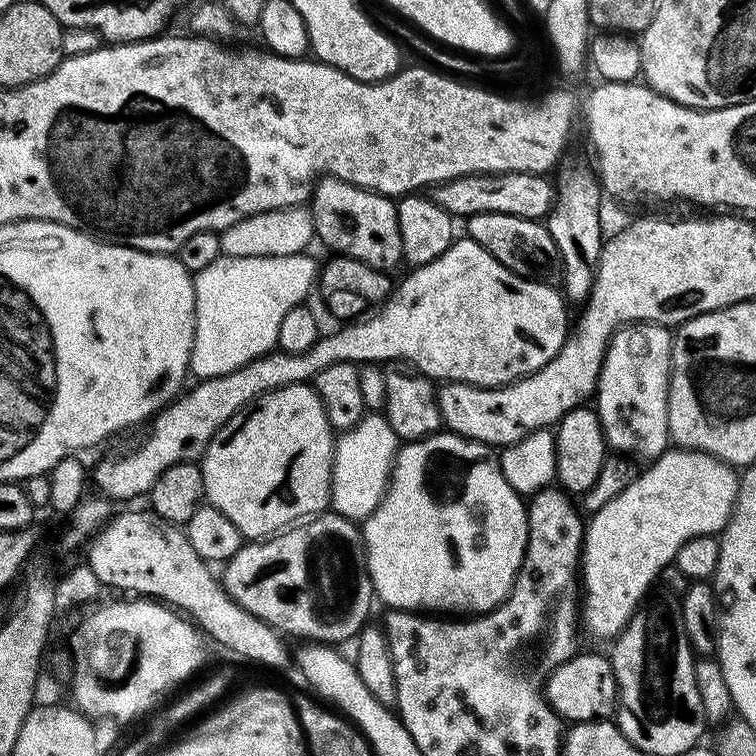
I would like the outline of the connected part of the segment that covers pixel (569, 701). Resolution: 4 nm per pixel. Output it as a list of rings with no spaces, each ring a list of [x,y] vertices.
[[[600,652],[573,654],[562,666],[548,675],[544,694],[548,705],[568,722],[581,720],[607,720],[616,711],[618,682],[614,666],[607,655]]]

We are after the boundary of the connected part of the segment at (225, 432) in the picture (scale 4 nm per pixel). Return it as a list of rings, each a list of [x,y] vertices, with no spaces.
[[[311,383],[291,384],[262,394],[214,434],[198,463],[202,470],[204,499],[216,508],[249,541],[275,536],[277,532],[323,513],[332,502],[332,450],[334,429],[326,418],[320,396]]]

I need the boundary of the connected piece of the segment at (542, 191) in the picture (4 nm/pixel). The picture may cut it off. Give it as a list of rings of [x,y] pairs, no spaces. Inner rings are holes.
[[[479,172],[447,180],[434,188],[434,199],[454,218],[474,214],[510,214],[523,220],[543,221],[556,202],[557,189],[539,172]]]

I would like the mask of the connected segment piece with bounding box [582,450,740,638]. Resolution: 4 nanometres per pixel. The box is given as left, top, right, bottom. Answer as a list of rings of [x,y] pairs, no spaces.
[[[669,450],[656,457],[647,467],[634,482],[630,482],[630,486],[626,486],[626,490],[622,490],[622,494],[618,494],[618,498],[606,502],[602,510],[591,513],[584,529],[582,628],[584,620],[584,628],[592,636],[619,636],[649,595],[648,587],[655,582],[656,575],[675,561],[678,550],[682,550],[685,542],[695,536],[723,533],[736,507],[736,495],[740,492],[737,469],[709,452]]]

